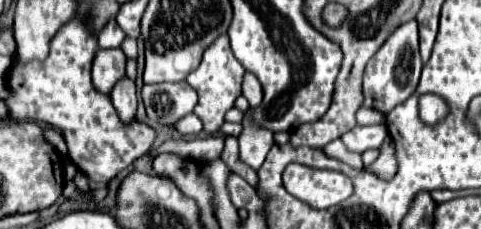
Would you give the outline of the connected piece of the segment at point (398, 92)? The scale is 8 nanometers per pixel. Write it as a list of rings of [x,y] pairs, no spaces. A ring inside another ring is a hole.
[[[406,22],[400,26],[386,44],[372,56],[372,60],[366,64],[366,78],[364,78],[364,106],[368,108],[380,108],[380,112],[388,114],[394,106],[404,102],[418,86],[423,62],[419,52],[419,28],[418,24]]]

